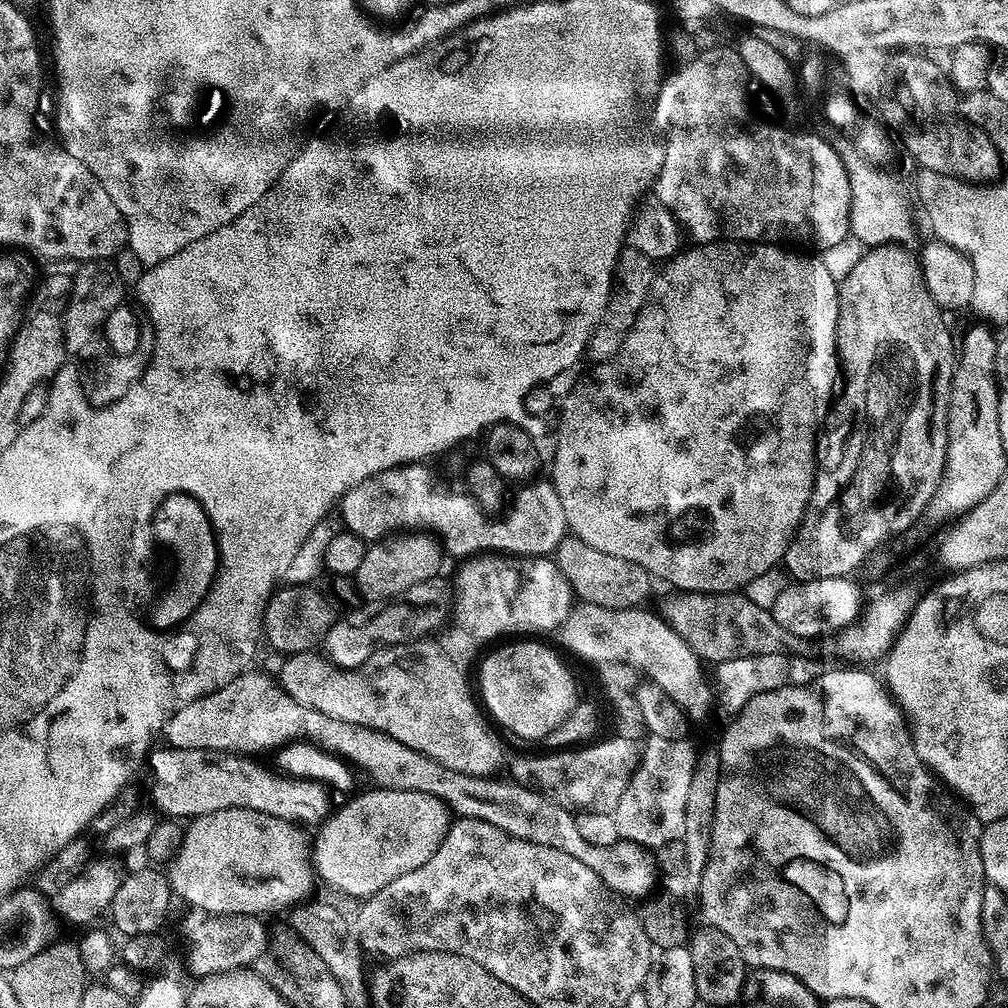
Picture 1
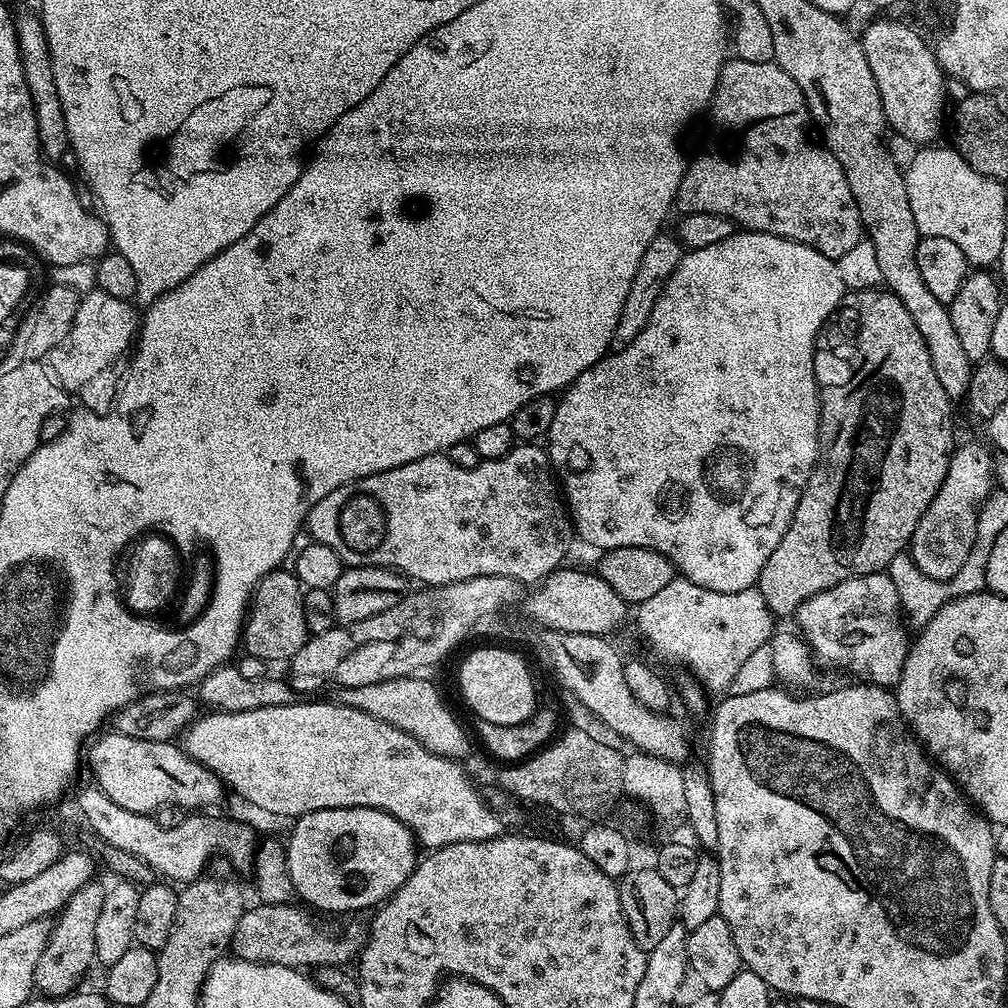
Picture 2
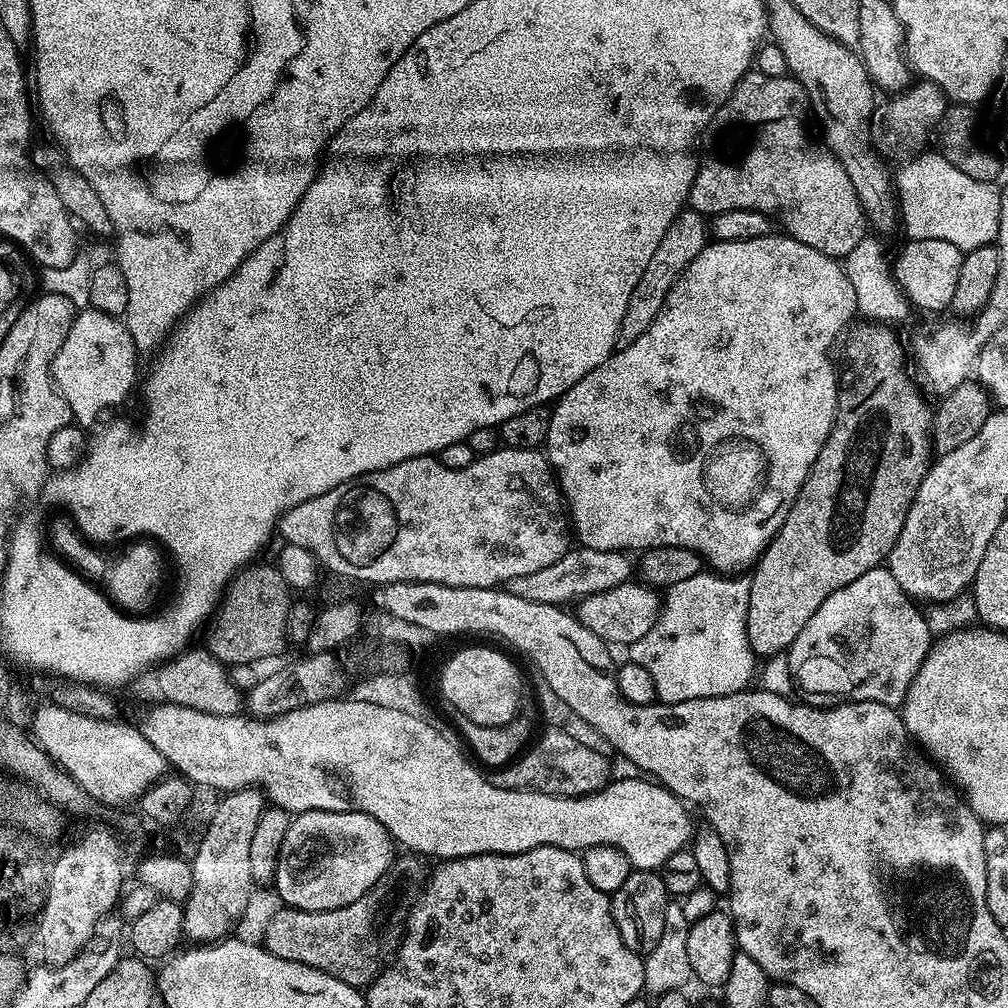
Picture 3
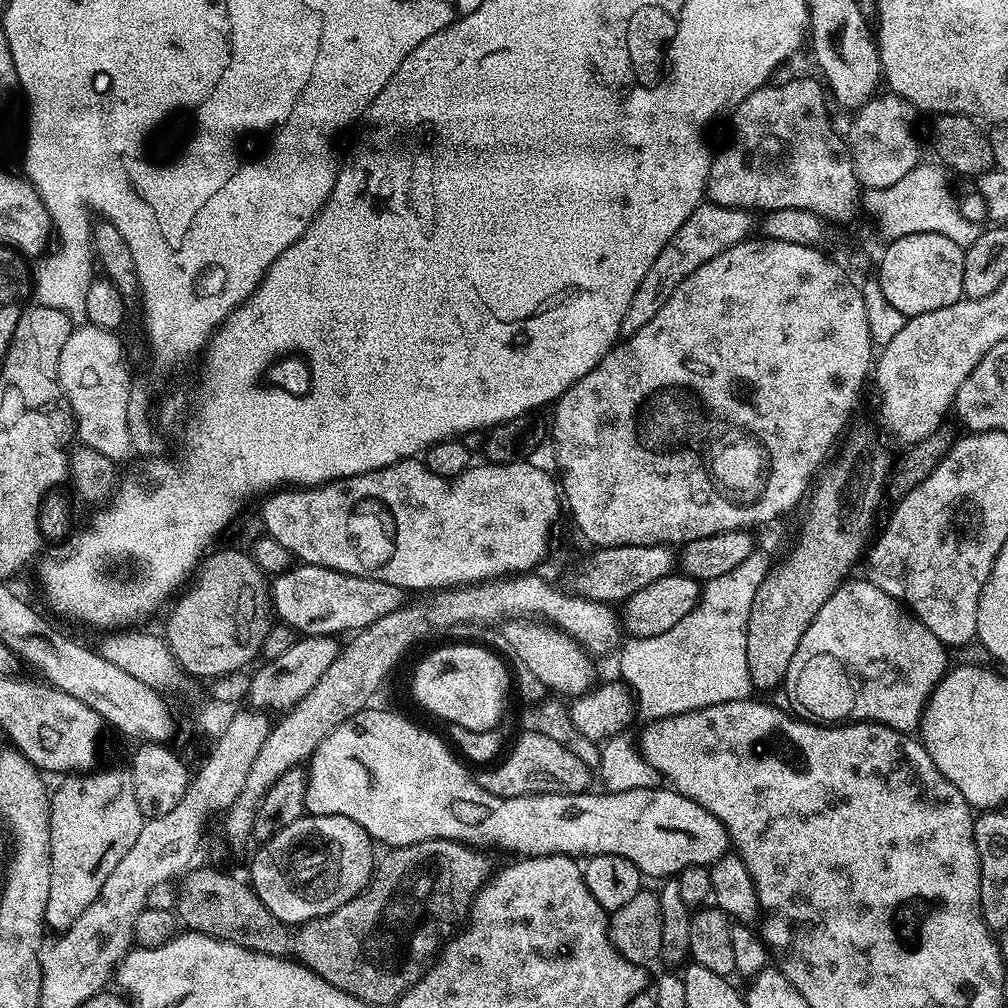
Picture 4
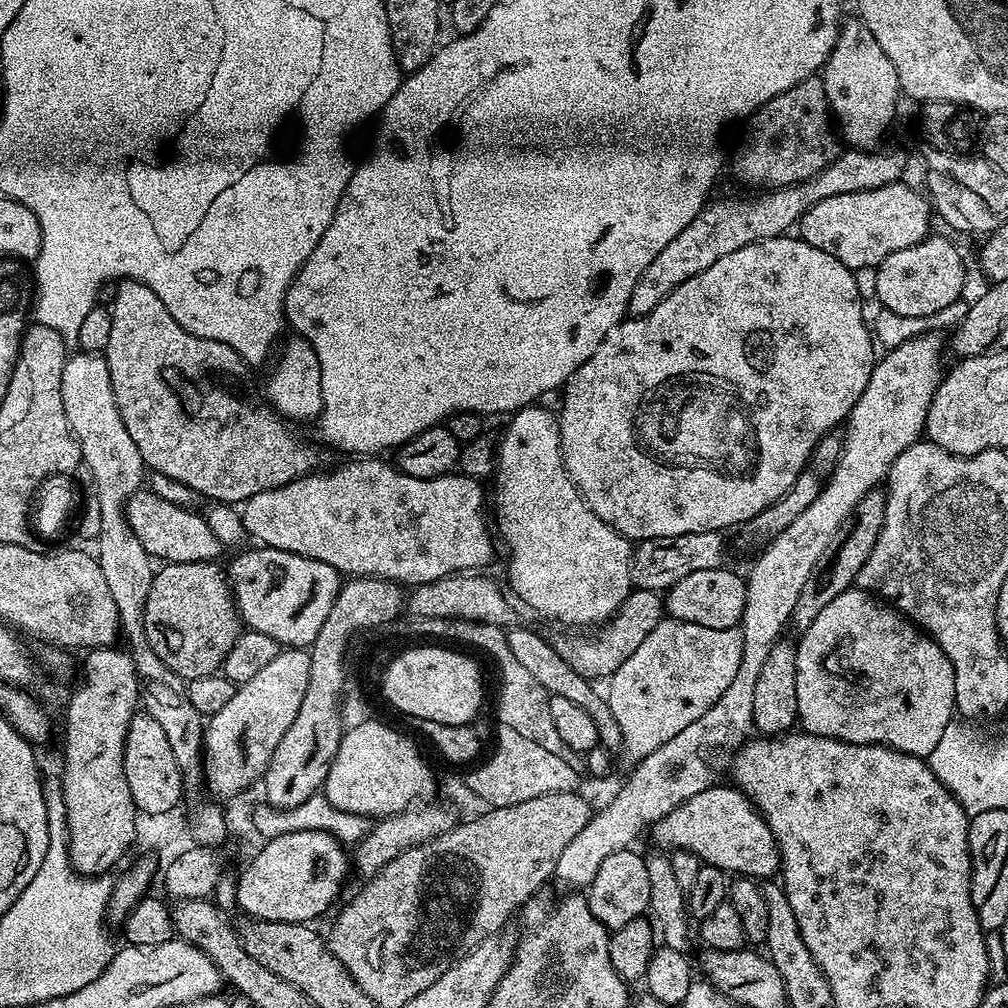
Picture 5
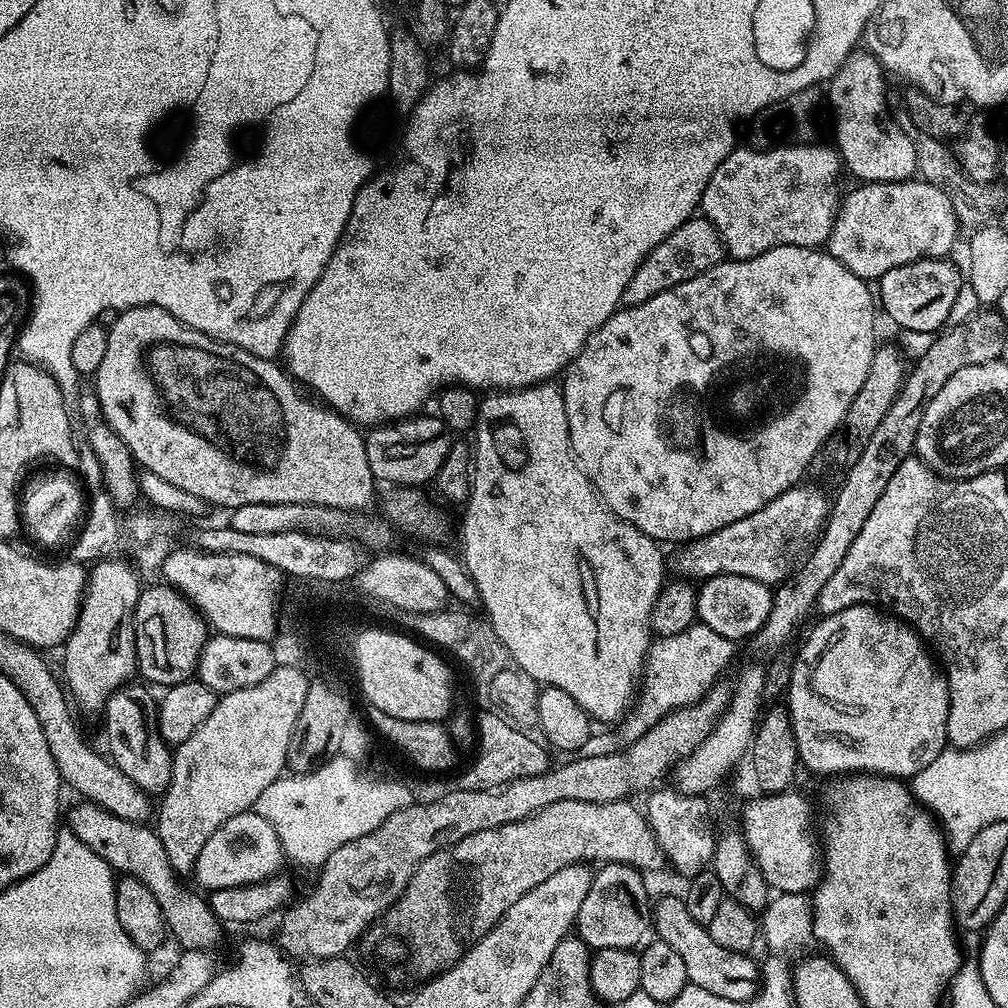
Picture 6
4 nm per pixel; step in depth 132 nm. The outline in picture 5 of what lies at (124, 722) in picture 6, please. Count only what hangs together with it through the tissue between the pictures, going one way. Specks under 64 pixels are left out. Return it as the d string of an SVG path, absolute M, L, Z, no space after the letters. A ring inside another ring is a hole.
M145 710L137 711L128 727L124 743L124 769L137 812L168 814L181 807L180 799L186 793L184 777L174 760L165 731Z

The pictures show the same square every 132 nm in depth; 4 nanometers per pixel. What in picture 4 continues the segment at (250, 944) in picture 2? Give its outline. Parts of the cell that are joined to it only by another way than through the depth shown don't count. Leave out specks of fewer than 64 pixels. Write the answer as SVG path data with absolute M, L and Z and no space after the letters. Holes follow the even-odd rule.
M427 840L426 842L411 844L410 846L391 849L387 853L389 856L384 861L381 859L375 865L371 880L369 880L365 888L356 897L346 902L345 905L339 906L332 913L316 917L299 925L298 931L295 933L296 952L299 961L307 965L311 972L317 972L323 980L330 982L330 986L334 986L338 990L342 990L346 994L366 1002L369 1006L376 1006L376 1004L395 1005L396 1001L404 993L409 992L423 978L424 974L431 970L432 965L436 963L441 955L446 942L451 941L457 935L458 929L456 927L464 919L465 923L473 915L476 898L480 895L484 885L490 880L488 860L479 851L481 851L479 847L473 846L471 843L465 843L463 840Z

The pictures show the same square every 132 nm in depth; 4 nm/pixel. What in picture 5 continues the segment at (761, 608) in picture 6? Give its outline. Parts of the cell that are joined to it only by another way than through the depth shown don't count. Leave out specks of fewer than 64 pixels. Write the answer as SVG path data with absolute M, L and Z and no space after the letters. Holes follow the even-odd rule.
M728 566L711 568L710 570L694 570L694 574L686 574L673 588L667 589L664 596L664 606L667 615L674 620L681 620L684 624L697 624L710 626L714 630L735 628L743 621L744 608L748 604L748 585L745 577L736 572L731 572Z

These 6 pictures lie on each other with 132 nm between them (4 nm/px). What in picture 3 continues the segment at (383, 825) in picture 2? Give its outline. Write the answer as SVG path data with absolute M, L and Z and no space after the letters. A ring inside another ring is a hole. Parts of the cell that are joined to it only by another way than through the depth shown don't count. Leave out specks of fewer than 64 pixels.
M308 811L299 813L292 821L290 830L286 830L286 839L282 841L282 848L276 858L276 876L274 879L274 889L280 895L280 904L291 908L304 909L307 912L317 912L318 910L340 909L349 905L350 902L357 901L362 894L366 893L388 872L389 866L394 862L394 842L388 831L374 818L361 812L332 812L332 811Z

